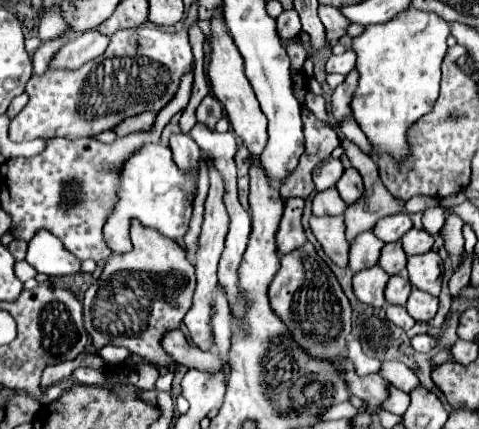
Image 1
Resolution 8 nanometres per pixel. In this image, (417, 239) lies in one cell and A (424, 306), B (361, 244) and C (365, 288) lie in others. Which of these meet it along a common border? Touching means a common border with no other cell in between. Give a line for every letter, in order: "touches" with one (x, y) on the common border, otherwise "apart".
A: apart
B: apart
C: apart

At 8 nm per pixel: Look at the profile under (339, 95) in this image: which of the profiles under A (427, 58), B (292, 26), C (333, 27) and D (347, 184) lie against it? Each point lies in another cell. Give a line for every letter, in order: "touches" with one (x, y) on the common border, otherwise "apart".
A: touches (354, 90)
B: apart
C: apart
D: apart

